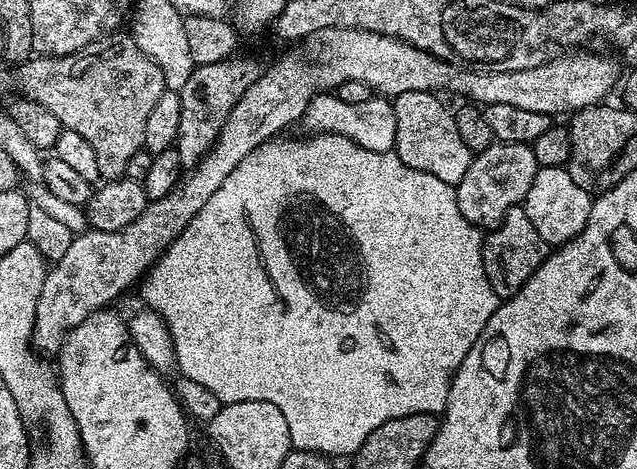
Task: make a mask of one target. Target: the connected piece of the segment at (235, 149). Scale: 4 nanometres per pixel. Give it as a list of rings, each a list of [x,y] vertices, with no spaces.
[[[321,29],[308,35],[302,47],[303,57],[281,56],[246,89],[224,121],[218,139],[202,155],[193,170],[182,176],[179,186],[171,194],[148,202],[141,217],[137,217],[137,221],[129,221],[125,229],[88,229],[72,238],[65,255],[53,263],[43,278],[31,334],[36,352],[54,356],[63,339],[81,321],[85,321],[85,317],[114,304],[111,302],[126,287],[134,283],[136,286],[167,246],[183,232],[185,225],[197,217],[205,201],[209,201],[209,197],[221,189],[221,181],[225,181],[225,177],[229,177],[229,173],[241,165],[250,151],[286,132],[283,130],[290,123],[298,124],[314,95],[334,92],[343,82],[361,81],[367,83],[372,92],[383,97],[394,97],[406,91],[448,91],[451,95],[460,95],[463,98],[460,100],[475,105],[518,105],[521,109],[530,109],[532,113],[567,117],[586,107],[602,104],[606,100],[603,98],[614,87],[616,90],[621,79],[618,62],[615,64],[607,55],[590,55],[587,49],[560,55],[533,69],[484,71],[439,59],[425,49],[406,43],[404,39],[361,29]]]

